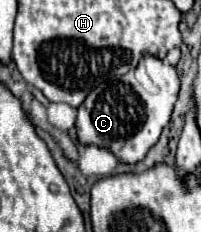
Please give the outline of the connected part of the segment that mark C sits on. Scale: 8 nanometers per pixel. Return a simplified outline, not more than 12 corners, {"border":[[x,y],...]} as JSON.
{"border":[[157,57],[97,85],[81,145],[145,159],[171,119],[177,71]]}

